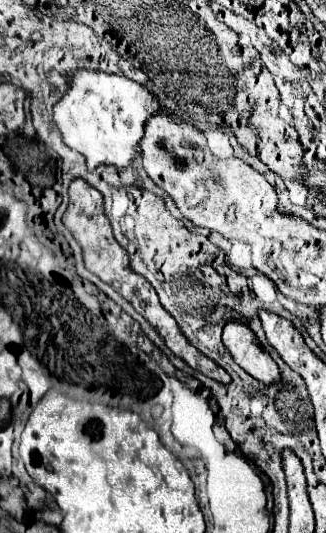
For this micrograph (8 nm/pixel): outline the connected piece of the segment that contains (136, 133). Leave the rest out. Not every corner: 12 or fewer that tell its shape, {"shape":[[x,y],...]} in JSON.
{"shape":[[79,69],[55,105],[89,171],[141,157],[161,109],[123,75]]}

